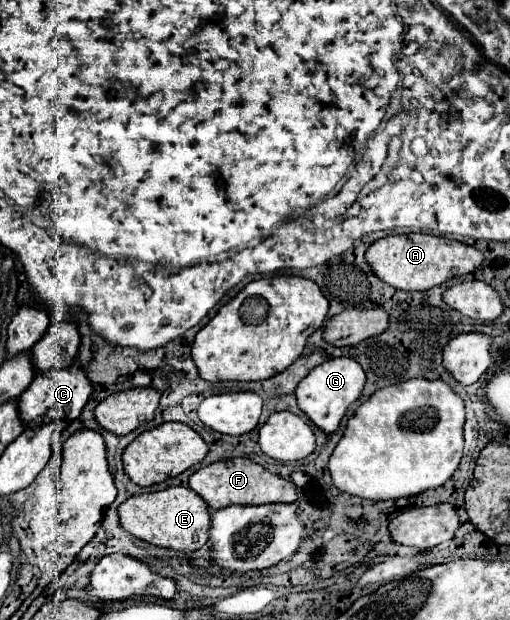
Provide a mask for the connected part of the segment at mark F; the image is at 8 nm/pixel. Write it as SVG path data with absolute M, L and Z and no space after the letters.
M222 459L198 469L190 477L190 489L194 489L210 509L222 509L228 505L264 505L264 503L292 503L296 501L296 485L280 475L270 473L262 465L246 459Z

